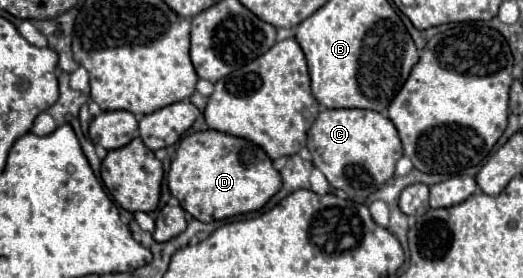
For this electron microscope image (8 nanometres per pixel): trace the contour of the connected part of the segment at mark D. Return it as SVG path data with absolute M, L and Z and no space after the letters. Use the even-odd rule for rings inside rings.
M205 130L181 138L167 184L183 210L201 222L213 222L261 210L279 192L281 174L273 168L271 158L261 146L249 146L243 138Z

